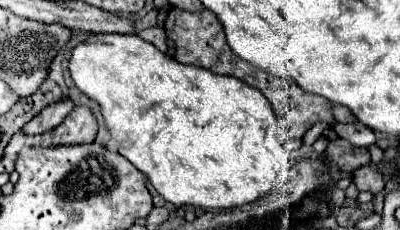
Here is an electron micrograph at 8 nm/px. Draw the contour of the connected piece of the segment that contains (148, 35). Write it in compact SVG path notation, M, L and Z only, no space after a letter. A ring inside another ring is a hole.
M160 26L146 28L146 30L142 30L138 36L144 38L144 40L148 40L148 42L152 42L152 44L154 44L156 48L160 48L162 52L168 50L168 38L166 38L166 32L164 32L164 28L160 28Z

